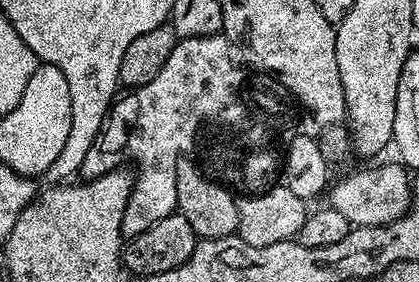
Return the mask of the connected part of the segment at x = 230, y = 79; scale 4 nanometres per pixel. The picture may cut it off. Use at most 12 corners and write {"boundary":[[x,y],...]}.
{"boundary":[[222,34],[119,95],[81,175],[142,167],[123,237],[175,215],[178,147],[234,96]]}

